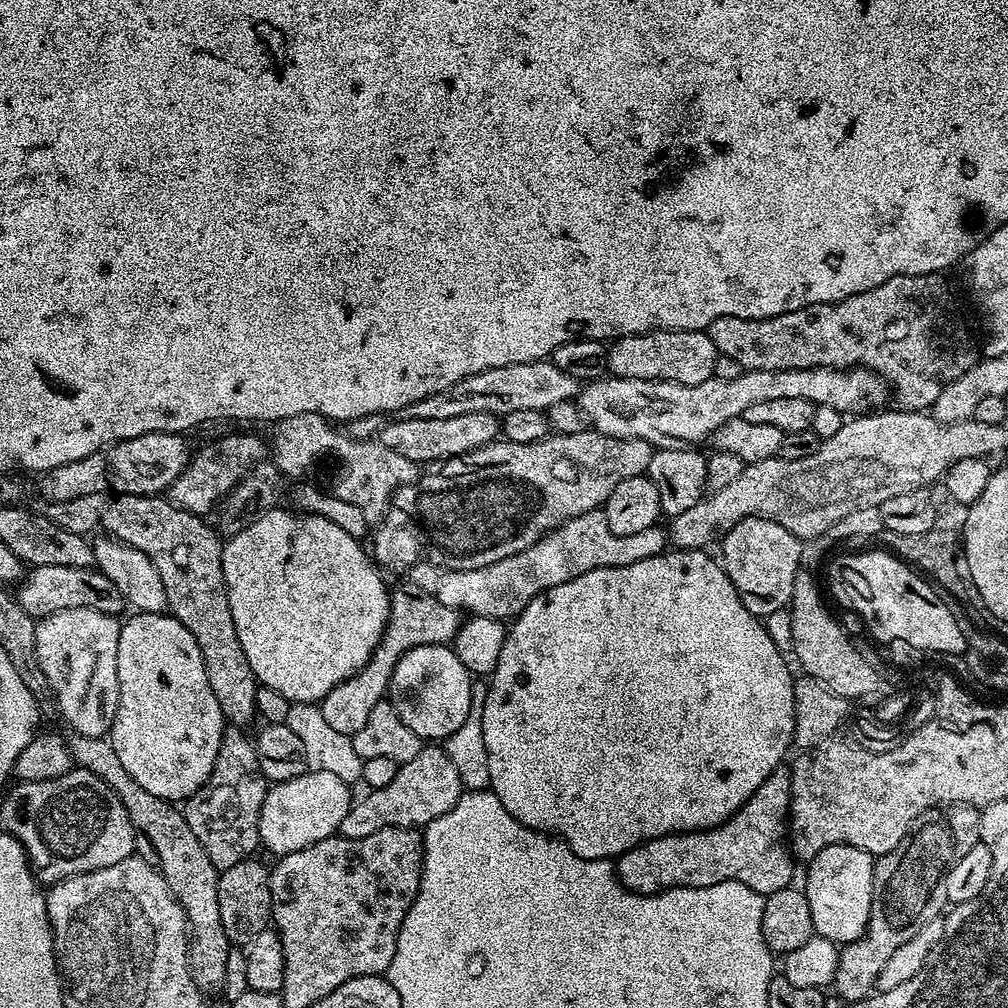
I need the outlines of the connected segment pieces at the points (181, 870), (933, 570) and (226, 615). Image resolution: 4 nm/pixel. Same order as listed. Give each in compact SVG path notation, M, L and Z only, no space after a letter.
M72 734L67 737L68 749L75 767L88 768L96 777L102 778L126 806L132 828L136 834L137 855L156 869L163 877L172 895L182 906L188 919L188 965L194 982L201 992L219 993L226 978L226 958L230 941L222 930L222 914L218 914L219 871L202 850L183 811L171 801L158 798L148 790L142 790L134 782L118 759L112 743L105 737Z
M937 526L931 528L926 534L894 534L894 530L883 530L879 535L881 542L884 543L881 545L885 549L891 550L901 560L923 573L933 585L943 589L953 601L954 599L961 600L962 603L969 604L972 608L981 607L978 586L974 586L974 578L970 578L962 540L957 533L955 536L950 529Z
M163 495L154 496L116 496L109 499L105 513L101 516L101 525L107 535L115 536L124 544L142 550L158 566L158 574L162 574L162 586L166 586L168 599L167 611L176 617L198 642L198 650L202 654L202 662L206 666L206 678L210 682L210 690L214 690L214 698L218 698L218 706L222 710L225 721L237 728L247 729L256 715L256 690L258 681L254 670L250 670L250 662L246 662L246 650L242 650L242 642L238 642L238 630L234 630L234 618L230 614L228 591L224 585L222 574L222 554L224 540L219 531L204 516L188 513L174 505Z

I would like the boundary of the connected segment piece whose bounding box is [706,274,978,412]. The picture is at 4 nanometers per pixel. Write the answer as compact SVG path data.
M895 276L874 290L842 298L833 304L811 304L802 310L790 310L770 318L751 320L723 316L714 318L706 329L717 353L734 358L749 372L754 370L806 370L807 368L870 368L886 381L891 395L901 409L923 412L954 378L960 377L972 366L978 356L970 334L956 309L956 300L944 285L945 277Z

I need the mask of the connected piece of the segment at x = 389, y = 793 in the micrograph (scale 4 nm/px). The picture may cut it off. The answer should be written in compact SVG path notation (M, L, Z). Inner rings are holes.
M424 746L420 753L410 762L400 765L394 782L381 788L371 789L367 794L353 803L351 810L342 818L339 835L346 838L366 838L374 830L383 828L423 829L425 824L442 818L458 802L465 791L463 782L458 776L458 769L447 756L443 747Z

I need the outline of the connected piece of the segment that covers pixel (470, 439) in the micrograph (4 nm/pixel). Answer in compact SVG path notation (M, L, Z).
M490 413L463 414L454 418L392 418L380 429L378 439L390 446L394 454L402 454L402 458L410 458L417 465L424 466L427 460L439 462L451 456L463 457L476 448L486 446L497 439L501 428L501 421Z

